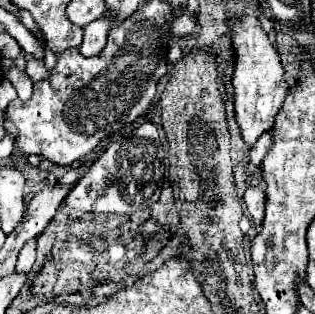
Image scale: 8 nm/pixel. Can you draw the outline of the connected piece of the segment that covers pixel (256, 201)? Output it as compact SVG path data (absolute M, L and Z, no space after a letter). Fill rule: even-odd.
M262 186L250 188L250 190L244 194L244 202L246 202L246 206L248 206L250 216L254 218L256 228L260 230L260 228L262 228L262 220L264 220L264 206L266 206L266 202L264 202L264 188L262 188Z

